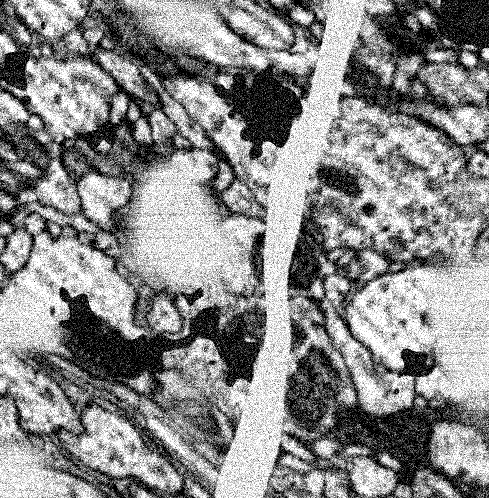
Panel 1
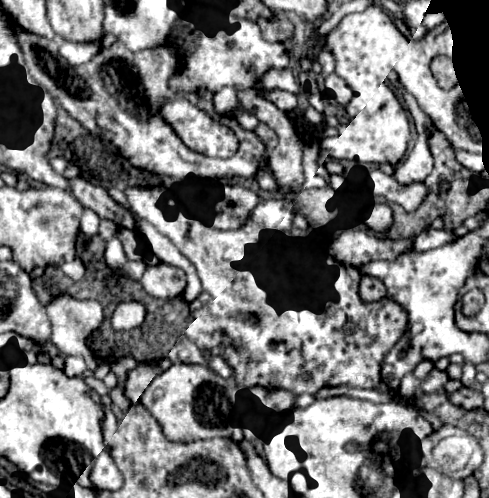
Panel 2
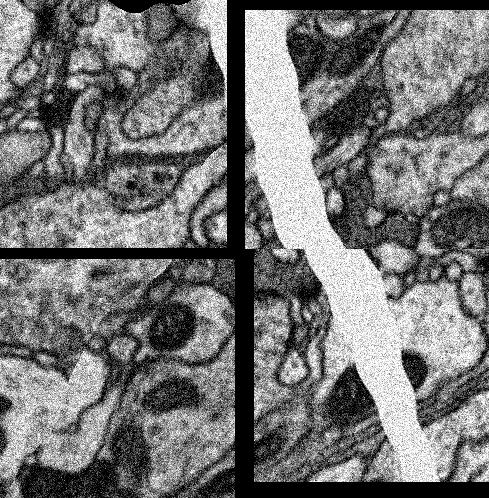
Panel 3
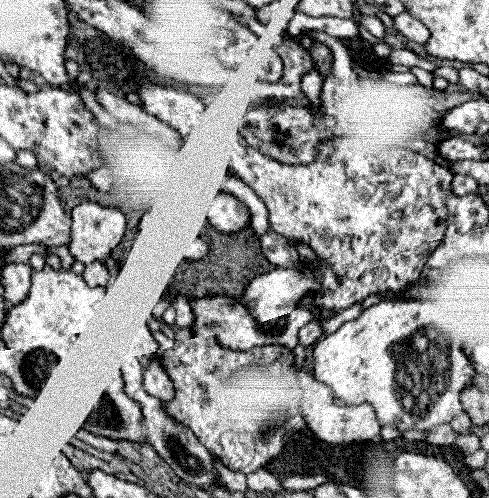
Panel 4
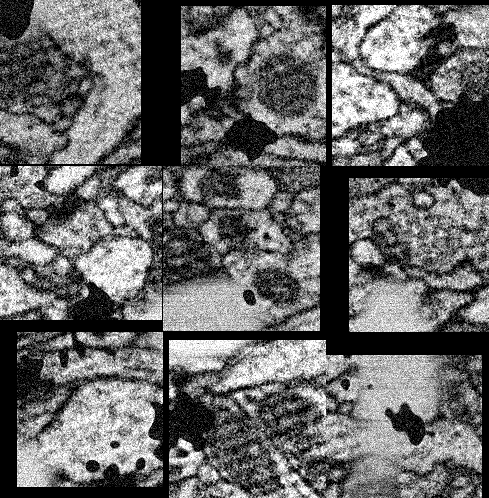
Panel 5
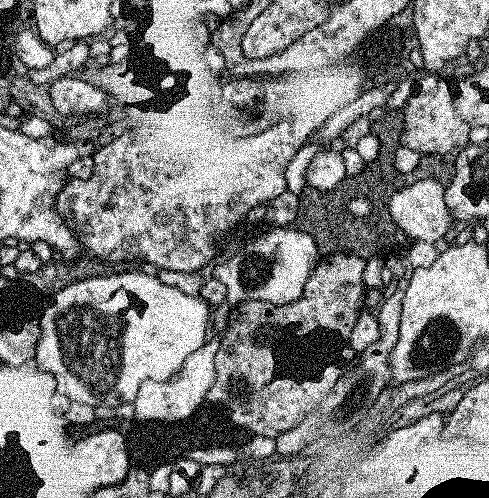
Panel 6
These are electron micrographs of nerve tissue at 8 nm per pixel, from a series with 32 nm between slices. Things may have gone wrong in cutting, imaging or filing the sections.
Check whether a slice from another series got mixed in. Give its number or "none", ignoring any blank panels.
5

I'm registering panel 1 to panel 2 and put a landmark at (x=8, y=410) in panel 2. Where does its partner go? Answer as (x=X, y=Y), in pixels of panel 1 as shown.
(x=26, y=278)

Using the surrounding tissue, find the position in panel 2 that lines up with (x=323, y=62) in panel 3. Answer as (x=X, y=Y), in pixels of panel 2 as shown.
(x=95, y=83)

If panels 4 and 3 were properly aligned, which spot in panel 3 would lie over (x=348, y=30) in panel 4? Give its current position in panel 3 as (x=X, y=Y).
(x=70, y=82)

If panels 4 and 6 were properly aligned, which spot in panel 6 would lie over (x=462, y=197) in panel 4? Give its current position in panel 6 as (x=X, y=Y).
(x=84, y=182)

